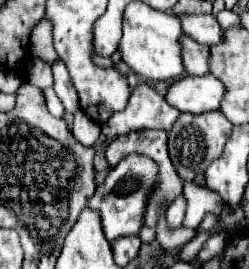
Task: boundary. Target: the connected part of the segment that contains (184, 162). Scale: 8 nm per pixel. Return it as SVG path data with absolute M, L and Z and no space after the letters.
M208 111L200 115L192 113L180 113L174 127L168 133L168 151L170 159L180 175L182 181L196 181L198 175L206 171L206 167L222 155L222 149L232 133L232 123L222 115L222 111Z

